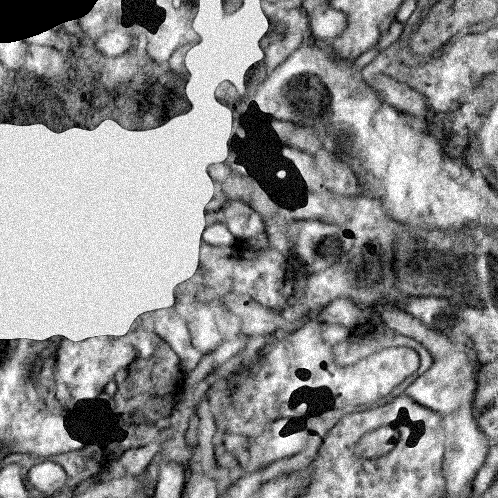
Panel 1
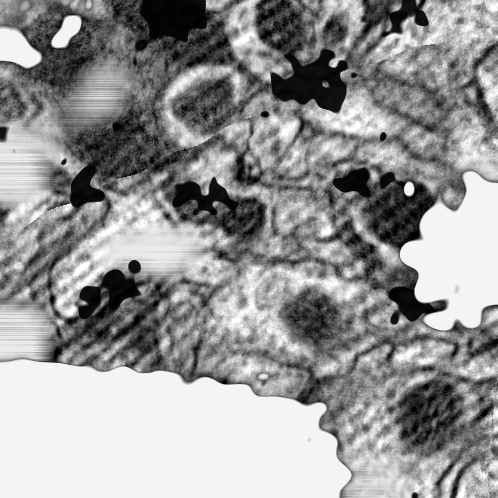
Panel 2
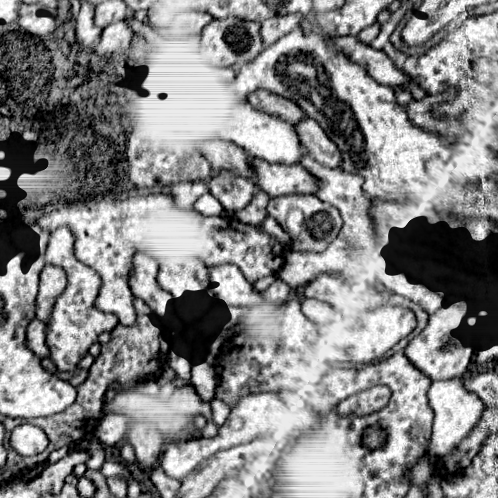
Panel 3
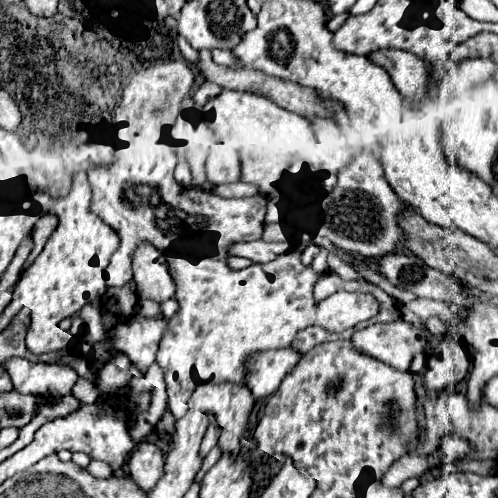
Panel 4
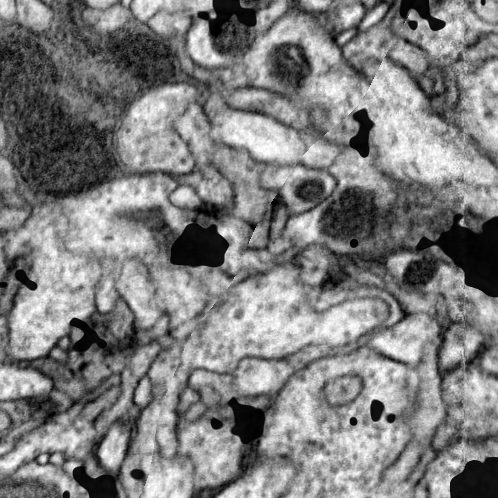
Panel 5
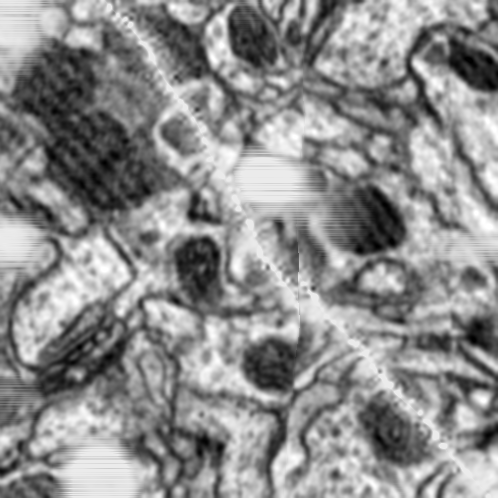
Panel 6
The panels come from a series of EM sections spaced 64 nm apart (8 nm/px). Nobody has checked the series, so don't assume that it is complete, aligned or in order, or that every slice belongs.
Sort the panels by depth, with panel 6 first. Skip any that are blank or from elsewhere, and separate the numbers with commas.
6, 2, 4, 5, 1, 3

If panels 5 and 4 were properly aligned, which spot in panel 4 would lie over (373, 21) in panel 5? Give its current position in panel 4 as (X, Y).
(369, 1)

